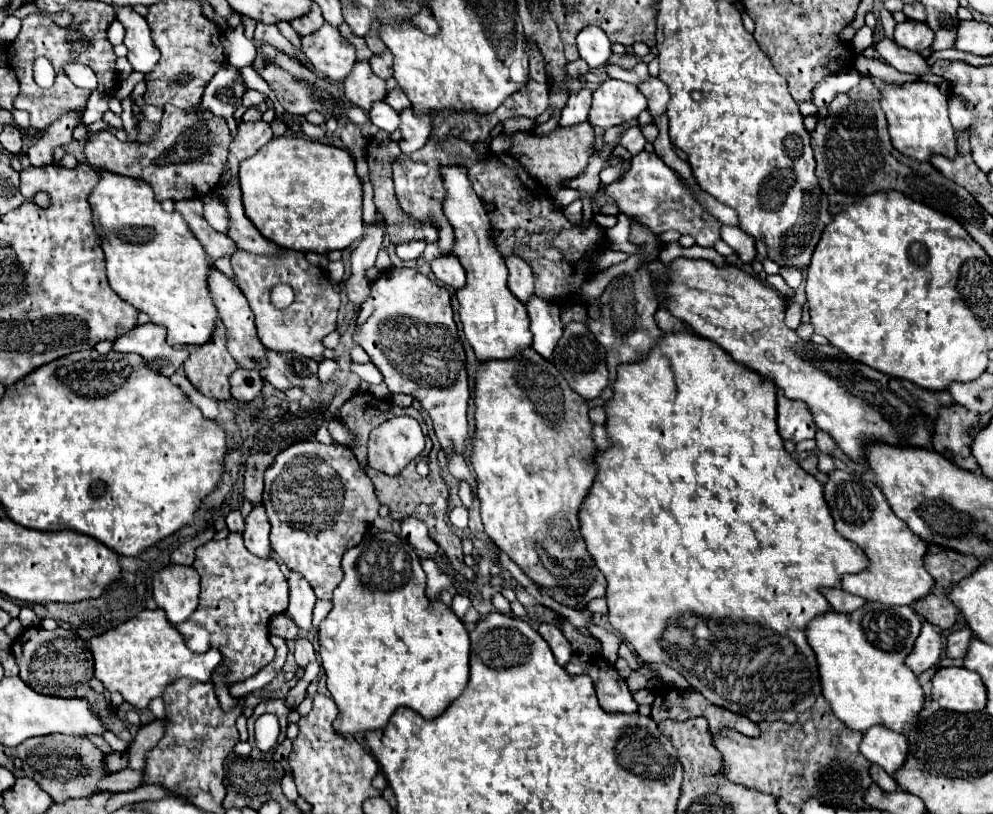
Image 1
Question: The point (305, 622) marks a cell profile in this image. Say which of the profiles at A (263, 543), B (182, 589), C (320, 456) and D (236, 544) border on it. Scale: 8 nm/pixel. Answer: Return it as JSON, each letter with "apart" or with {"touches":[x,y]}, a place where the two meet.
{"A":"apart","B":"apart","C":{"touches":[307,582]},"D":{"touches":[288,592]}}

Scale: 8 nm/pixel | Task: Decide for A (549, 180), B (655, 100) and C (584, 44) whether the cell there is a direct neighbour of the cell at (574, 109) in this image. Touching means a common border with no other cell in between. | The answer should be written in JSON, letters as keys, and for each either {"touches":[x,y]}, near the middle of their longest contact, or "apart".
{"A":{"touches":[571,126]},"B":"apart","C":"apart"}

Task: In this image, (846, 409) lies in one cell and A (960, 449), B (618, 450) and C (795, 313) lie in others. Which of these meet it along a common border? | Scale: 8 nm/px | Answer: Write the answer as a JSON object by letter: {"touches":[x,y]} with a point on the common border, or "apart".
{"A":{"touches":[933,436]},"B":{"touches":[734,359]},"C":{"touches":[784,318]}}

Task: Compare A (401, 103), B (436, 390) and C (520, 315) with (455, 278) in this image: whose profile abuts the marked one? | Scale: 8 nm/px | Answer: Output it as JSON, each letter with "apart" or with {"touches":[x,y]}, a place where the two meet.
{"A":"apart","B":{"touches":[443,285]},"C":{"touches":[464,270]}}

